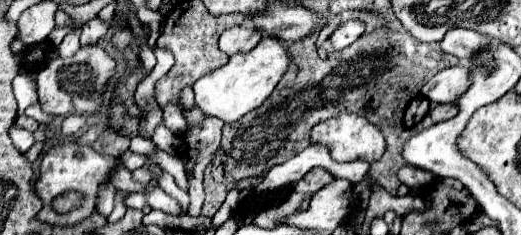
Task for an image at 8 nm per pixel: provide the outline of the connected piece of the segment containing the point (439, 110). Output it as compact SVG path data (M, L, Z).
M445 103L445 105L437 105L429 111L429 117L433 123L441 123L441 121L447 121L451 117L457 115L457 107L453 103Z

